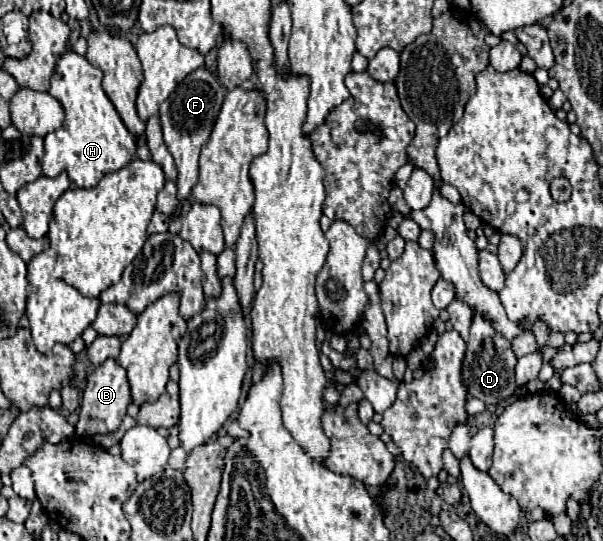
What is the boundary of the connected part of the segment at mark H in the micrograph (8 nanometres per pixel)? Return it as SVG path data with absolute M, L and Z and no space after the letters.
M74 50L60 56L50 76L48 94L62 104L66 118L58 130L44 138L44 158L40 162L44 176L58 176L64 170L78 188L92 188L102 176L124 168L136 156L134 136L102 90L102 72L84 56Z

